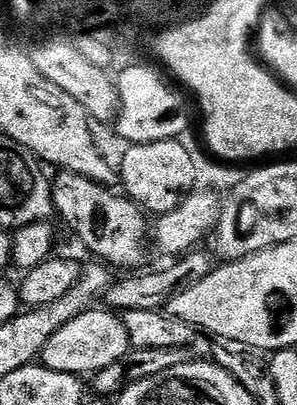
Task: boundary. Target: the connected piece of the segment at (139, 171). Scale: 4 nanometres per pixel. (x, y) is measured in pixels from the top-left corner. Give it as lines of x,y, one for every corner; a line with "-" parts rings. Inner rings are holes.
160,141
159,143
143,143
142,145
129,145
126,153
119,161
119,185
124,196
140,205
149,215
160,215
179,207
184,197
194,192
196,186
196,169
198,162
192,159
187,150
177,141

